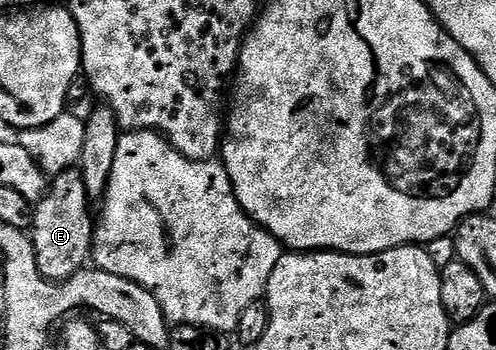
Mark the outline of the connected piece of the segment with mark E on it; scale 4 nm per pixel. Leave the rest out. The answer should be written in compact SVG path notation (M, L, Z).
M79 171L54 176L48 182L45 198L36 202L31 240L33 254L37 257L37 269L46 281L68 282L69 278L81 272L88 257L90 260L95 249L95 213L89 210L89 204L91 198L87 183L83 183L83 175Z

